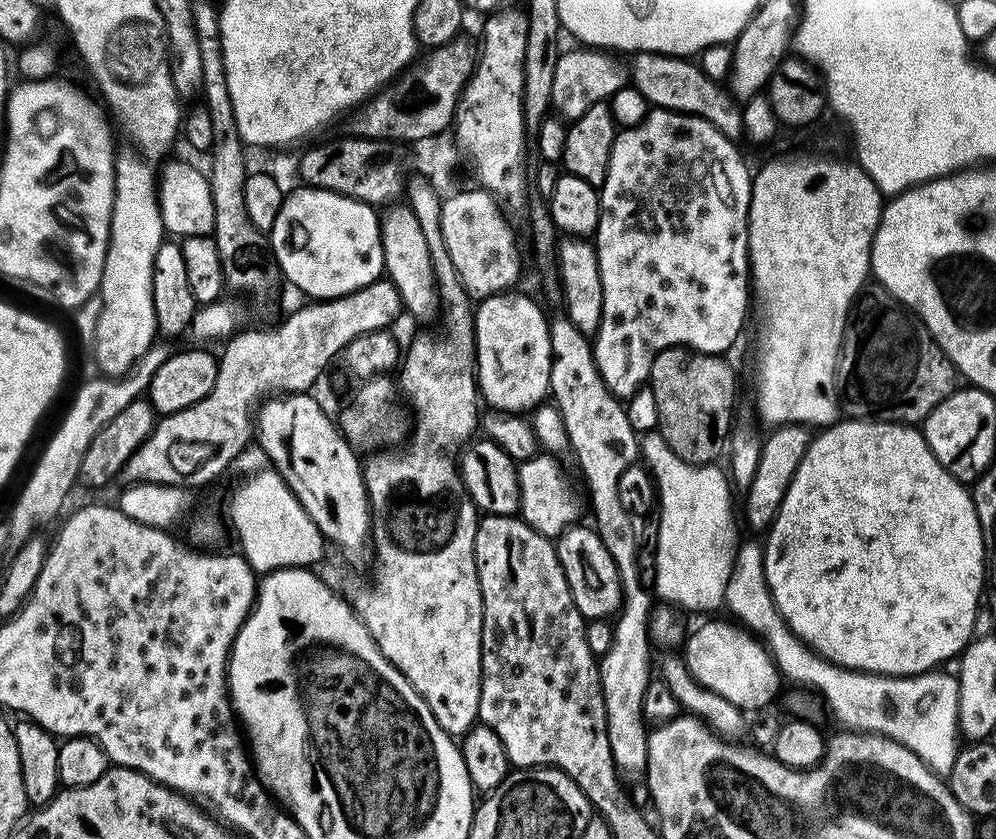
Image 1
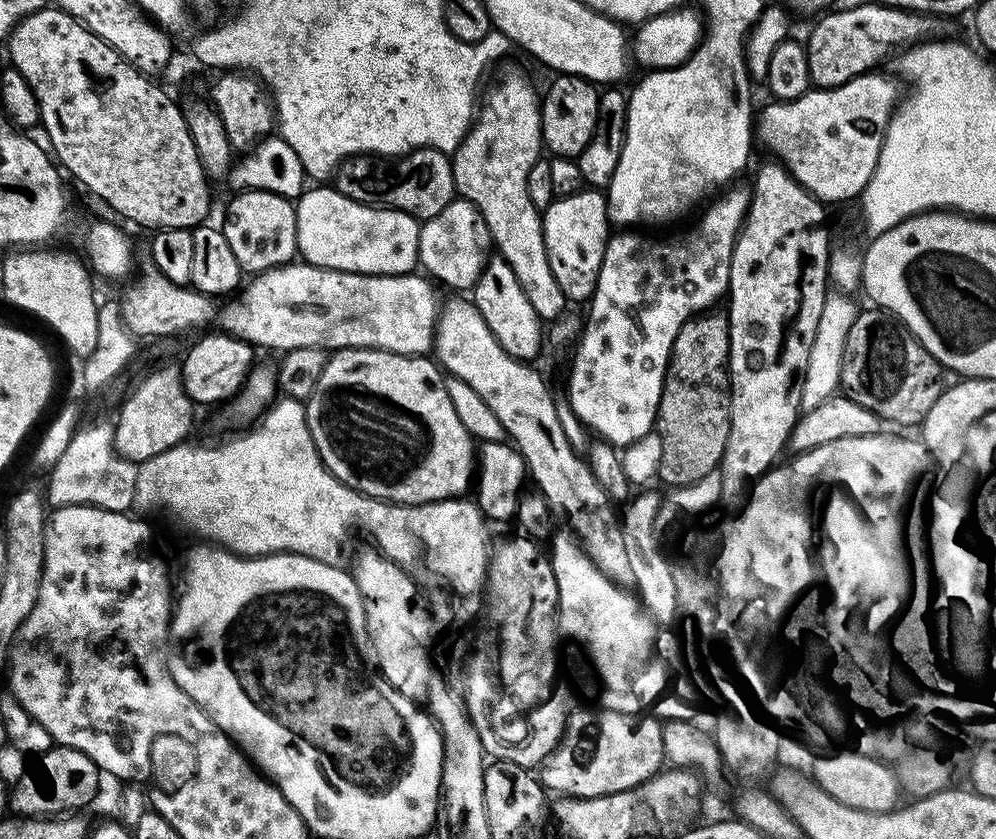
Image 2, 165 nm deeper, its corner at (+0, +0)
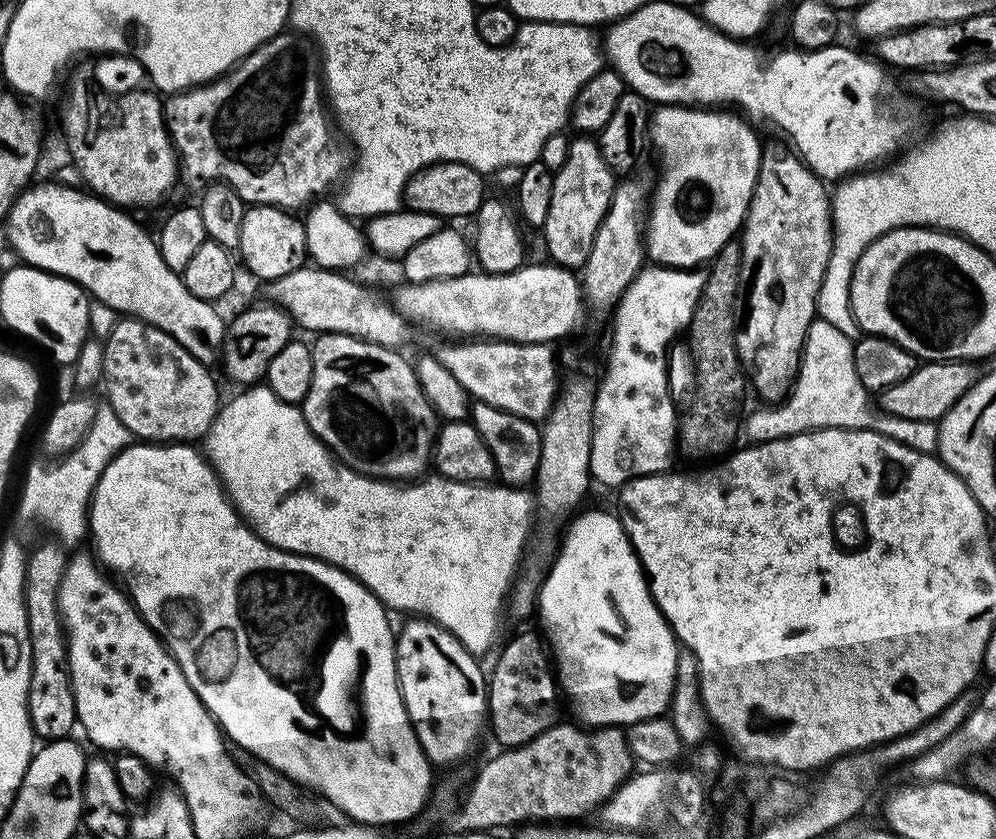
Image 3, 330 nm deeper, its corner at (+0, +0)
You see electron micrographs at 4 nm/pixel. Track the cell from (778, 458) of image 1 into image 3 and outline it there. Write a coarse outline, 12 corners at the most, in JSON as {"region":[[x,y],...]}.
{"region":[[921,363],[879,393],[898,419],[938,422],[976,385],[977,365]]}

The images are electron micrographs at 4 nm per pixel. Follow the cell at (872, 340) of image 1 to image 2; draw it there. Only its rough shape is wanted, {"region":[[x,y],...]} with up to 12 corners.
{"region":[[884,310],[845,339],[843,395],[923,425],[945,369]]}

